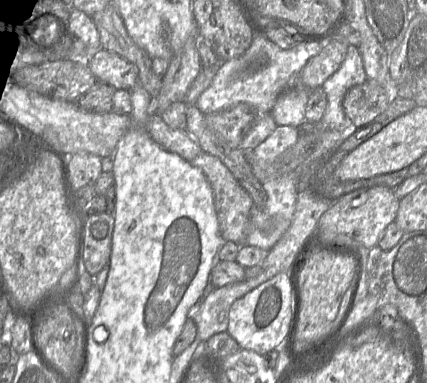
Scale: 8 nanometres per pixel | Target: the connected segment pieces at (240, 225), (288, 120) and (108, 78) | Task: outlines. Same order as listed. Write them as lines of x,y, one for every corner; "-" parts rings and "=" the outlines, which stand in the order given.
201,152
190,162
205,174
213,190
214,206
218,217
219,229
224,241
236,243
239,247
246,245
248,235
248,219
254,202
249,194
241,187
230,170
219,158
=
291,88
278,96
272,108
272,117
277,126
297,127
305,121
309,90
=
100,49
90,59
88,67
98,82
115,90
132,90
138,84
137,67
113,52

